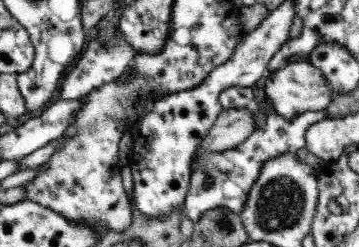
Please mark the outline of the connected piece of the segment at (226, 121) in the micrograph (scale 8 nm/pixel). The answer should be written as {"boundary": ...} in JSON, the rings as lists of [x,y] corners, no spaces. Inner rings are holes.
{"boundary":[[[247,108],[219,109],[216,121],[200,140],[196,152],[232,149],[254,130],[253,113]]]}

